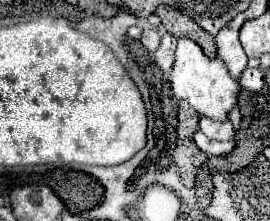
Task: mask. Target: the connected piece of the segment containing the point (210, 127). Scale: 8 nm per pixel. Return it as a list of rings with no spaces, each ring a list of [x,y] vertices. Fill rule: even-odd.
[[[201,118],[199,130],[205,132],[213,140],[233,140],[233,136],[235,136],[231,122],[215,122],[211,118]]]

